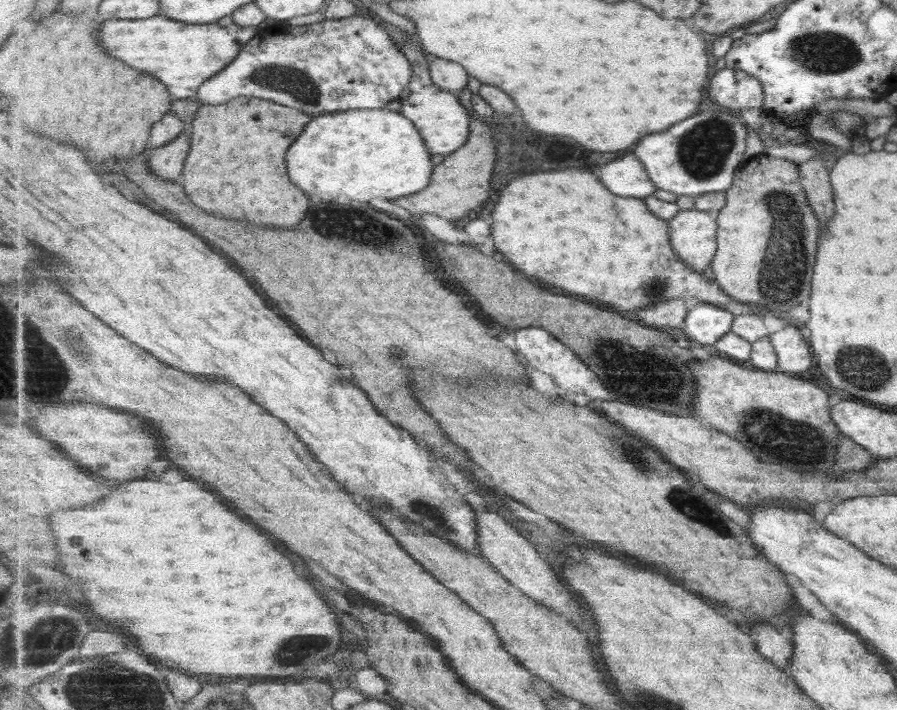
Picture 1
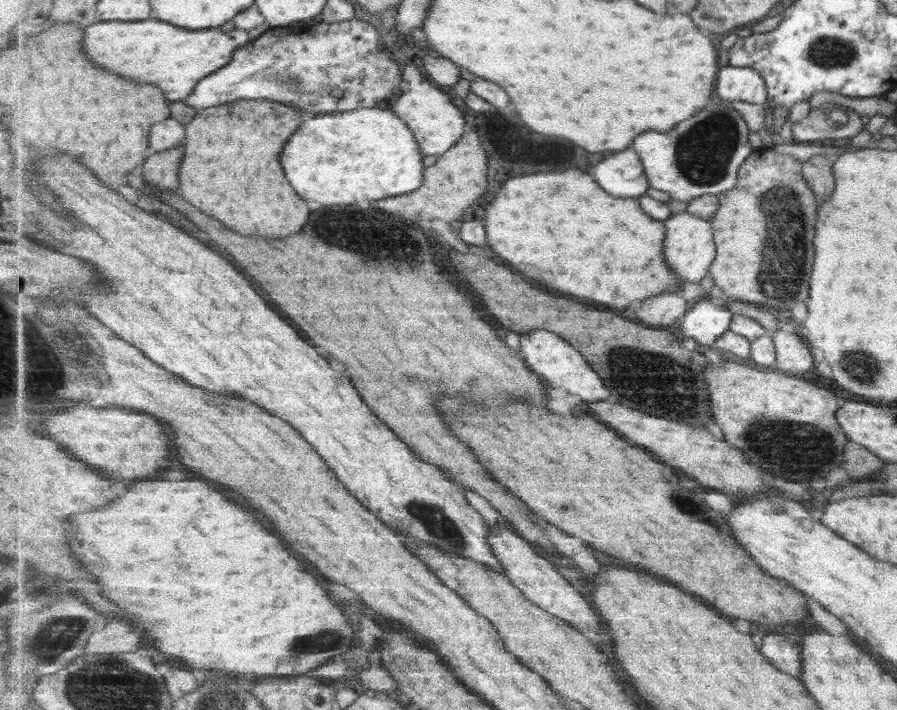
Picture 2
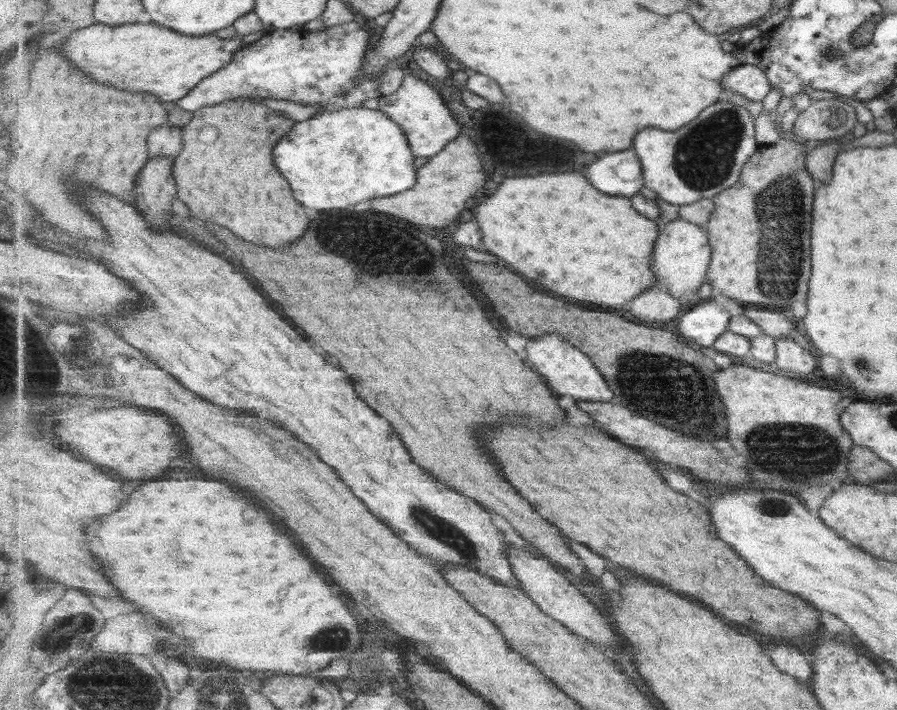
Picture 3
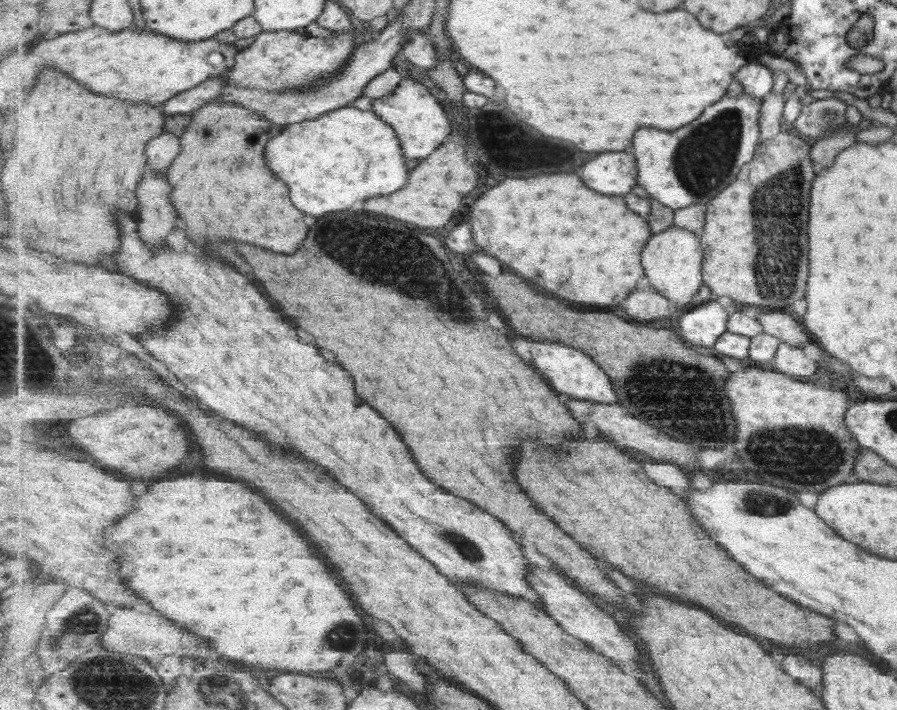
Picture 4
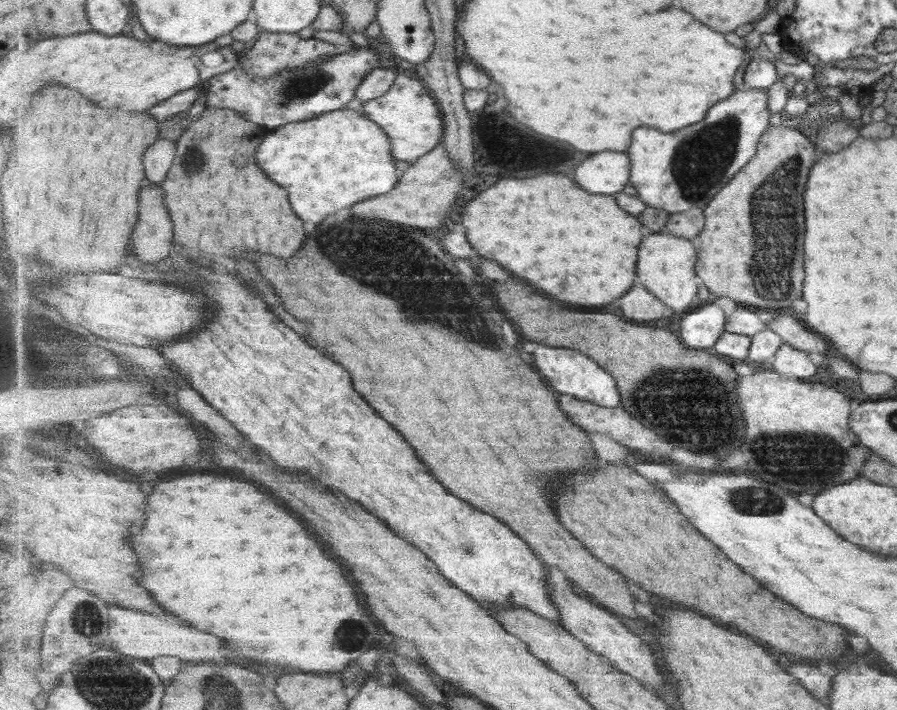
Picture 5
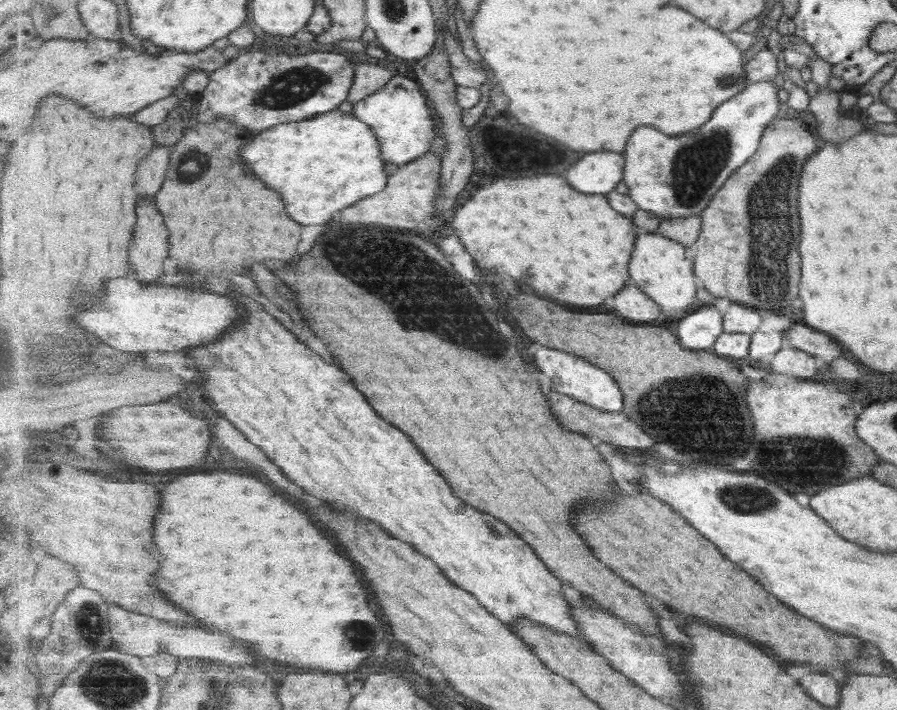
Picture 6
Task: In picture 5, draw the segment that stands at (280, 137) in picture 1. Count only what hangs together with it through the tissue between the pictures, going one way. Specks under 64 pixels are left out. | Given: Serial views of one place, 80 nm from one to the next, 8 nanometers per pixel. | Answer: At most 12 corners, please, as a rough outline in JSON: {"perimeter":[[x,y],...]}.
{"perimeter":[[210,108],[162,182],[179,255],[305,242],[257,164],[269,128]]}

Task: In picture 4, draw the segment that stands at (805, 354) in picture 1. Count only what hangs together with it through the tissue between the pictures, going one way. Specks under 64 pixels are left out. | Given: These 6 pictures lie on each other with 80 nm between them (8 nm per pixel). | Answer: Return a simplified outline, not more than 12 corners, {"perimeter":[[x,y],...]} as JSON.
{"perimeter":[[785,342],[772,364],[793,378],[811,376],[816,363]]}

